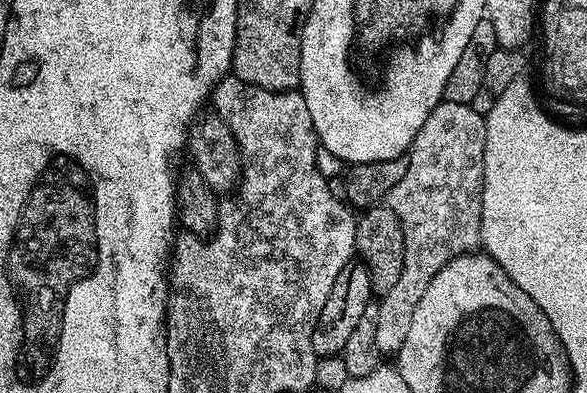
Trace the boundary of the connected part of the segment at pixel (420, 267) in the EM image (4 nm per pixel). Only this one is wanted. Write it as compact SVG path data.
M441 100L430 112L430 116L426 116L426 124L422 124L418 136L412 141L412 148L406 155L406 176L388 192L386 204L394 216L398 216L398 224L402 224L404 263L398 284L394 284L394 288L383 294L378 302L378 328L374 331L374 344L378 344L381 355L395 356L400 353L406 341L406 331L410 328L410 320L414 317L414 308L418 308L418 300L422 300L430 280L434 280L434 276L438 276L438 272L442 272L450 260L473 253L481 245L480 217L486 152L484 120L485 115L478 113L472 105Z

